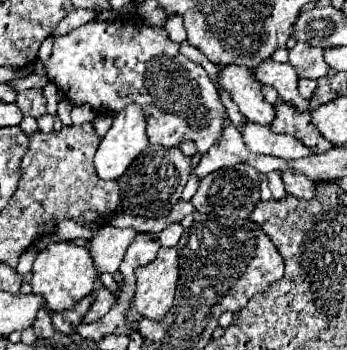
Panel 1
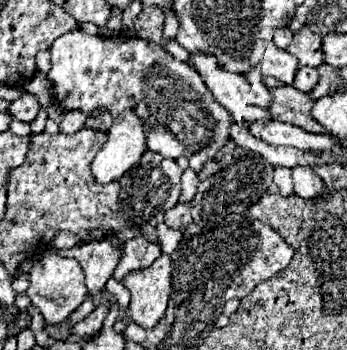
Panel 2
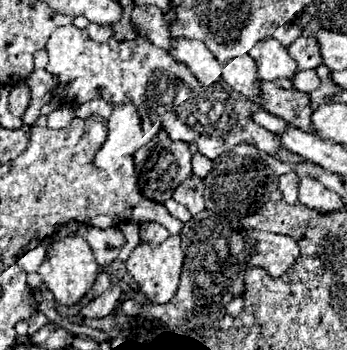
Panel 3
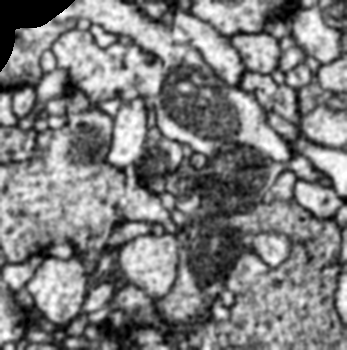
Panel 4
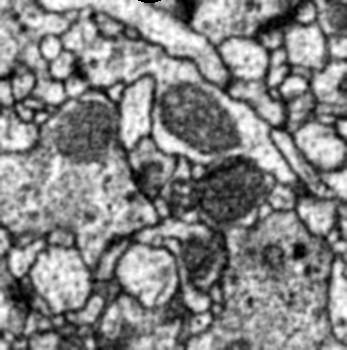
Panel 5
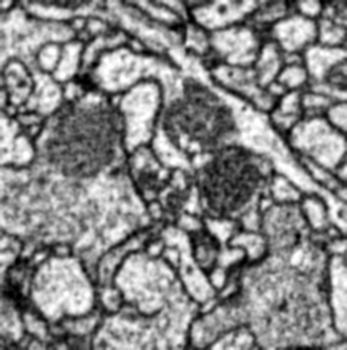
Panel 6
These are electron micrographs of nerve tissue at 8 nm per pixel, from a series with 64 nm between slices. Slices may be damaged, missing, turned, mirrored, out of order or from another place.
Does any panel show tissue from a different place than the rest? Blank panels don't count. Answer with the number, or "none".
none

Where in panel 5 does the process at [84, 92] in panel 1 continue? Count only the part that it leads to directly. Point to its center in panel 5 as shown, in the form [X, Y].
[191, 118]

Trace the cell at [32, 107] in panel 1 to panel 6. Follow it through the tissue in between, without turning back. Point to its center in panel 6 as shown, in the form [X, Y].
[19, 85]

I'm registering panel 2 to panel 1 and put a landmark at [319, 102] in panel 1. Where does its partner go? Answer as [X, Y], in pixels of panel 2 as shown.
[323, 91]

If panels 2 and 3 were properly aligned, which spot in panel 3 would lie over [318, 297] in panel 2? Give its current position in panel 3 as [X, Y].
[322, 300]

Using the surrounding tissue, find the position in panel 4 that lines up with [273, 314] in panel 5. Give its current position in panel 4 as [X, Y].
[276, 303]

